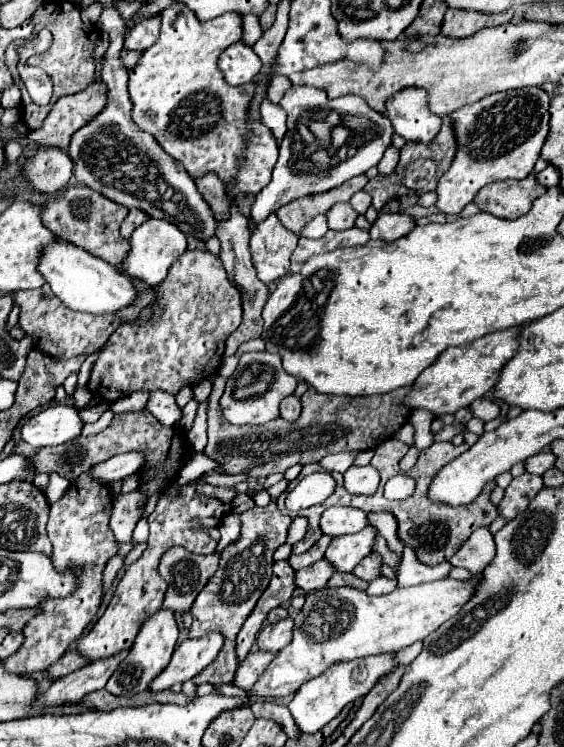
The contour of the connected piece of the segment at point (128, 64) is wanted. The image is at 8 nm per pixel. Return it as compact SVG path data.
M122 48L120 60L122 60L126 70L132 70L136 66L136 62L140 60L140 50L126 50L126 48Z

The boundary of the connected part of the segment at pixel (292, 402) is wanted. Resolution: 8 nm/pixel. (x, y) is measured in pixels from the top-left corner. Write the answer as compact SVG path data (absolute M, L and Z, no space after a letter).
M288 396L288 400L280 404L280 416L288 422L296 422L300 418L300 412L302 412L302 404L296 396Z

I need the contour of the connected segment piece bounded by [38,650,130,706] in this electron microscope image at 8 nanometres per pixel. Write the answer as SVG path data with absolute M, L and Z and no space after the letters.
M124 650L114 656L94 660L90 664L86 664L84 668L80 668L72 674L66 674L64 678L58 678L44 694L40 694L38 706L40 704L80 702L88 692L104 688L104 684L112 676L114 668L118 668L118 664L124 660L124 656L128 656L128 652L130 650Z

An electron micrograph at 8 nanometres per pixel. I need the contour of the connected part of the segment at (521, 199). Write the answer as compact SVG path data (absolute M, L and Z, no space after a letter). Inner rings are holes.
M536 176L524 180L498 180L488 184L476 194L476 206L488 214L504 220L516 220L524 216L536 198L540 198L546 188L536 184Z

